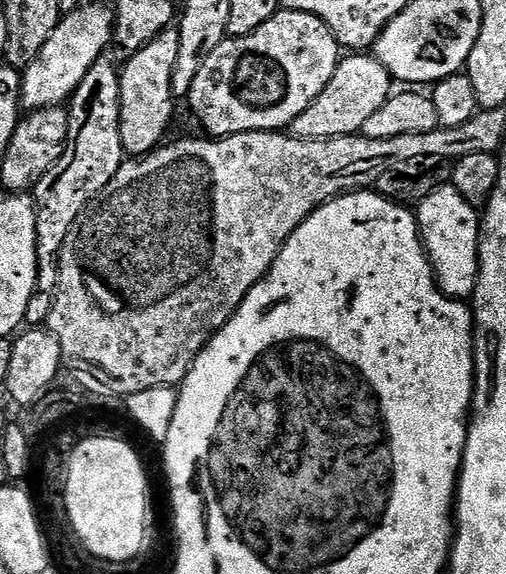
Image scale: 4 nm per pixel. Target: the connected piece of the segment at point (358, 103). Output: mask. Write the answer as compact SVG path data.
M345 54L334 69L334 77L330 77L330 85L326 85L326 89L322 89L322 93L318 93L311 105L292 122L291 134L298 139L333 139L363 132L366 120L386 105L393 91L393 77L375 54Z

